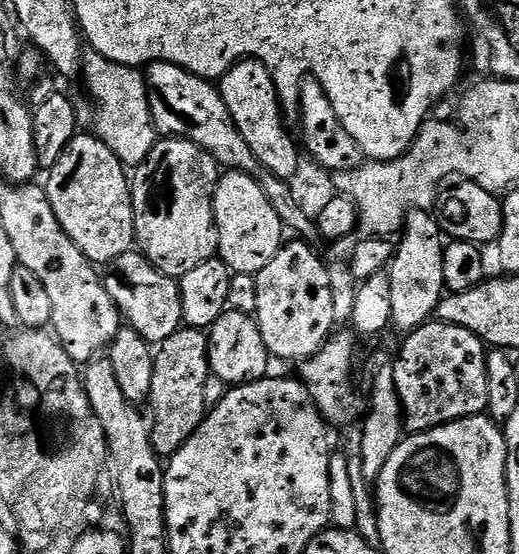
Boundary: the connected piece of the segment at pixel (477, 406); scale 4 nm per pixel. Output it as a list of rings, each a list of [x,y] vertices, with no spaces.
[[[427,321],[405,336],[398,360],[393,360],[396,393],[402,402],[405,430],[431,431],[487,410],[487,344],[468,329],[441,321]]]

